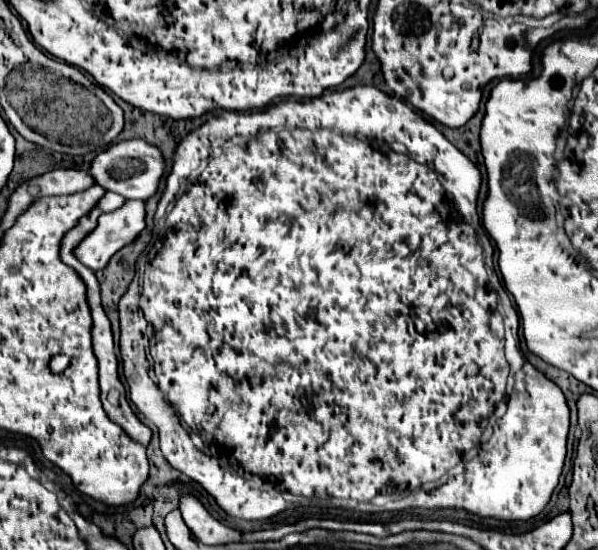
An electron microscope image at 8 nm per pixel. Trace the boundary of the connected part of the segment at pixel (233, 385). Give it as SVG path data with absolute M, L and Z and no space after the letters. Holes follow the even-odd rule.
M374 85L326 90L322 96L310 100L282 100L253 113L220 112L210 116L198 130L186 134L174 150L172 170L166 176L166 186L154 215L154 246L144 266L142 298L140 284L134 280L118 304L120 358L130 400L148 422L156 424L160 450L172 468L198 482L228 516L242 520L268 520L284 510L306 506L308 498L368 514L408 508L452 508L466 510L478 518L504 522L538 516L558 486L566 458L570 410L562 390L552 380L536 368L522 368L514 374L514 390L508 396L506 414L498 418L490 440L482 442L490 418L506 394L508 362L504 358L504 324L518 322L518 314L508 296L496 296L498 310L488 296L488 274L484 268L482 246L474 238L474 230L486 232L480 226L480 216L476 212L480 184L480 170L452 142L448 142L408 104L380 92ZM390 142L402 142L410 154L404 150L400 152L400 146ZM180 190L184 194L167 214L168 206L174 200L170 196ZM138 300L144 316L138 308ZM146 322L150 328L150 356L154 360L158 386L148 376ZM460 462L466 470L454 470Z

